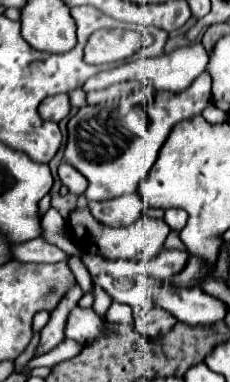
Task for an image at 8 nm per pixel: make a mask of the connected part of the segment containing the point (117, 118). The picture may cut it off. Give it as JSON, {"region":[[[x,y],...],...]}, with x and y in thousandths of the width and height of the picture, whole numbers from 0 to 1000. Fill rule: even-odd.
{"region":[[[878,188],[809,236],[687,236],[661,267],[626,267],[626,230],[609,225],[513,267],[357,277],[296,319],[278,424],[322,435],[383,471],[383,492],[365,503],[374,524],[478,524],[591,503],[600,476],[643,461],[687,419],[687,398],[739,340],[774,319],[861,304],[913,272],[913,225],[913,199]]]}

